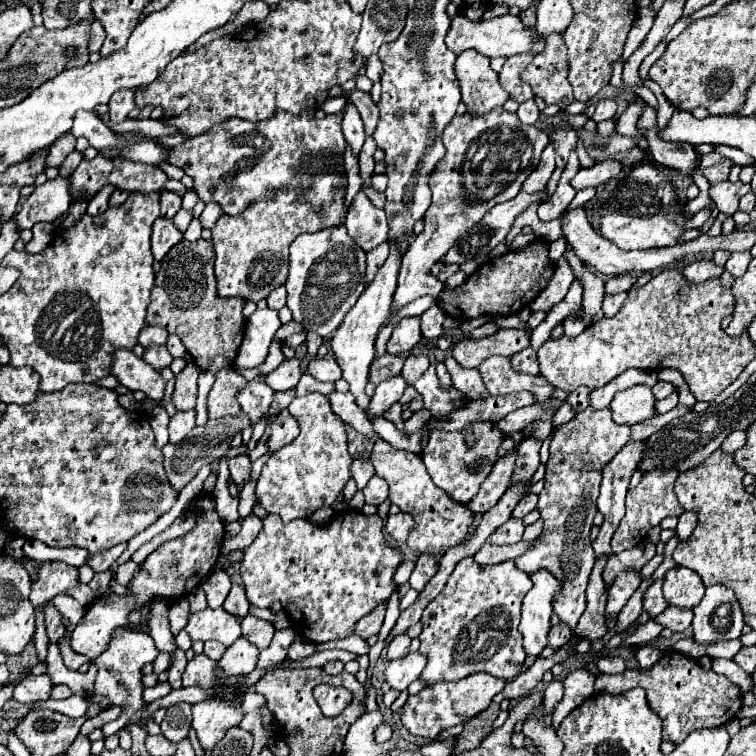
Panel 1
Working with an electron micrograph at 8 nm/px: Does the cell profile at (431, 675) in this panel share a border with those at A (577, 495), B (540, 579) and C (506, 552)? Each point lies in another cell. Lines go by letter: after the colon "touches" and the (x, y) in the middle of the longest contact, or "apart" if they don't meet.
A: touches (520, 569)
B: touches (520, 616)
C: touches (491, 564)

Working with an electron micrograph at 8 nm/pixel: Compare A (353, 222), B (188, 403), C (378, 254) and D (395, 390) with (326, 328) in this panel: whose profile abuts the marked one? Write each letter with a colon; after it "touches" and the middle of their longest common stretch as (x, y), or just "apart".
A: touches (353, 239)
B: apart
C: touches (365, 270)
D: apart

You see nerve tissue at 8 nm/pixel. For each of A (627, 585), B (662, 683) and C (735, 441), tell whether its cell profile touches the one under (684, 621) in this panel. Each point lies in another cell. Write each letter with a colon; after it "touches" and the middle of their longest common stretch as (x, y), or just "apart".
A: apart
B: apart
C: apart

